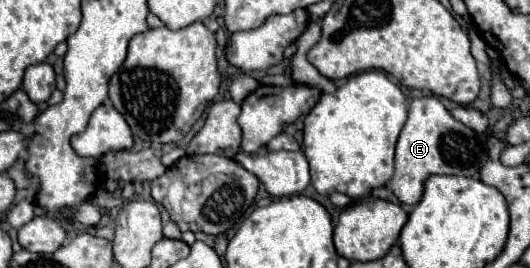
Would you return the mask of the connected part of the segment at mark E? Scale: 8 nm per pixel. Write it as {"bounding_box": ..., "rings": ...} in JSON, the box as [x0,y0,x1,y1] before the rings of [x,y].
{"bounding_box":[390,97,488,205],"rings":[[[420,97],[410,103],[408,121],[404,123],[398,137],[394,156],[395,173],[390,187],[400,203],[416,205],[422,197],[424,181],[432,173],[478,177],[478,171],[482,169],[486,159],[488,151],[482,139],[472,129],[456,121],[438,97]]]}

